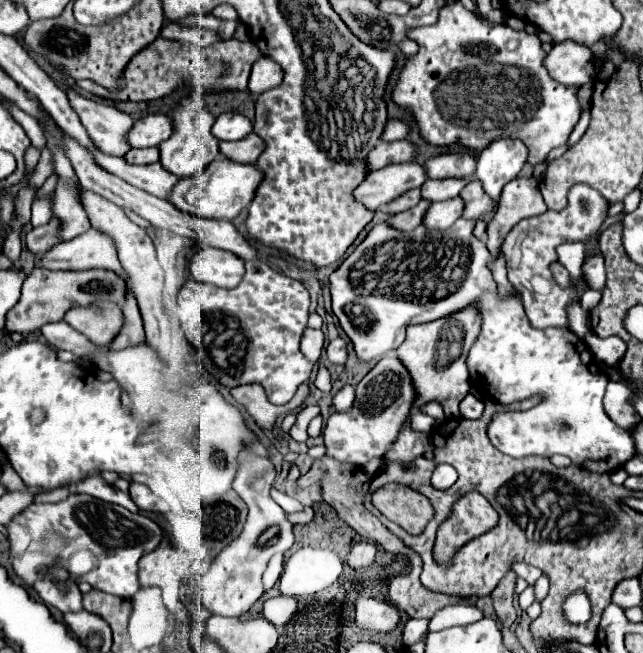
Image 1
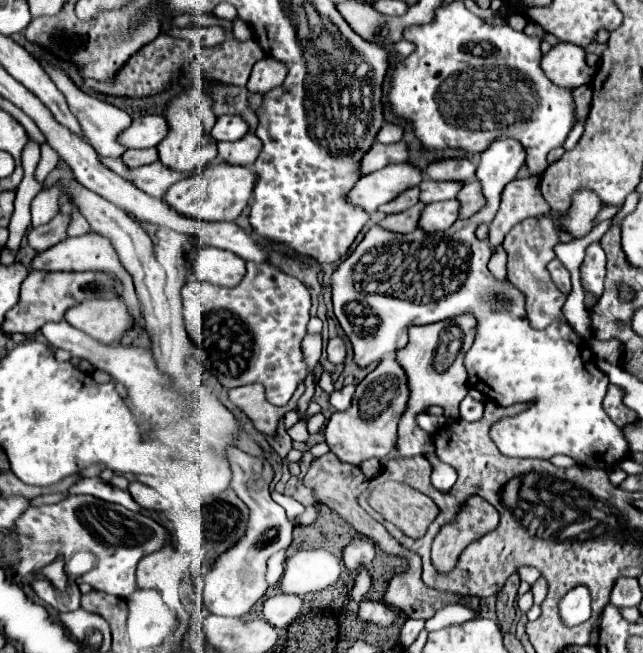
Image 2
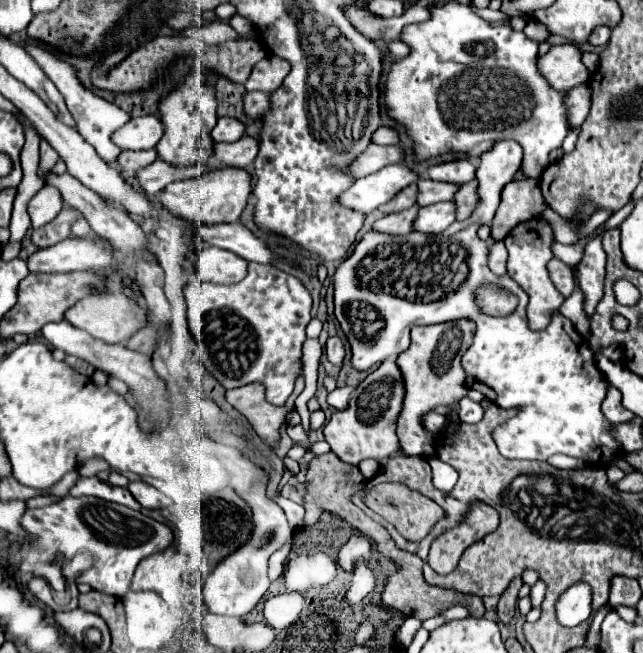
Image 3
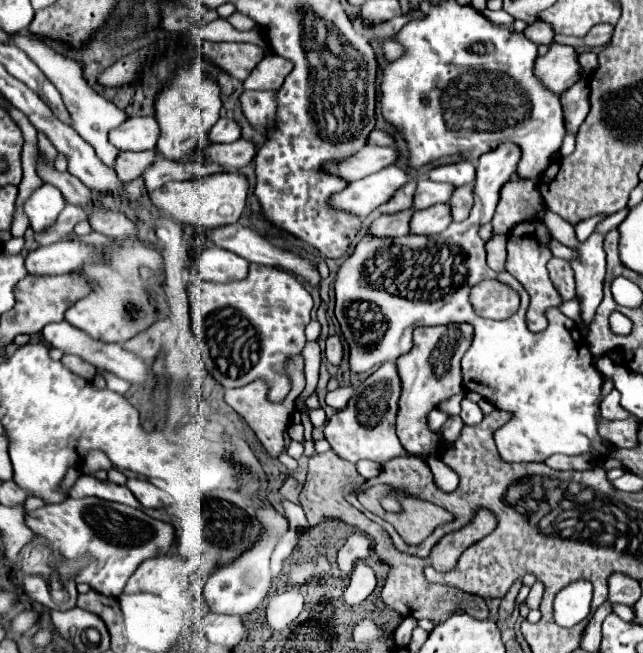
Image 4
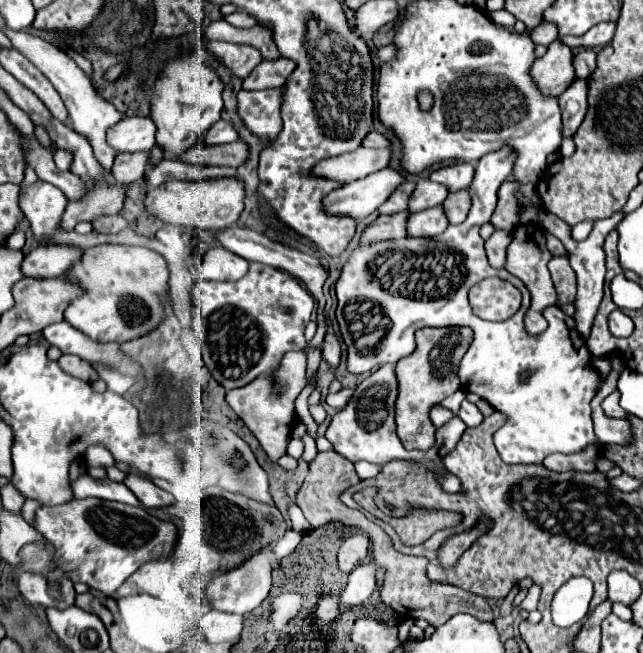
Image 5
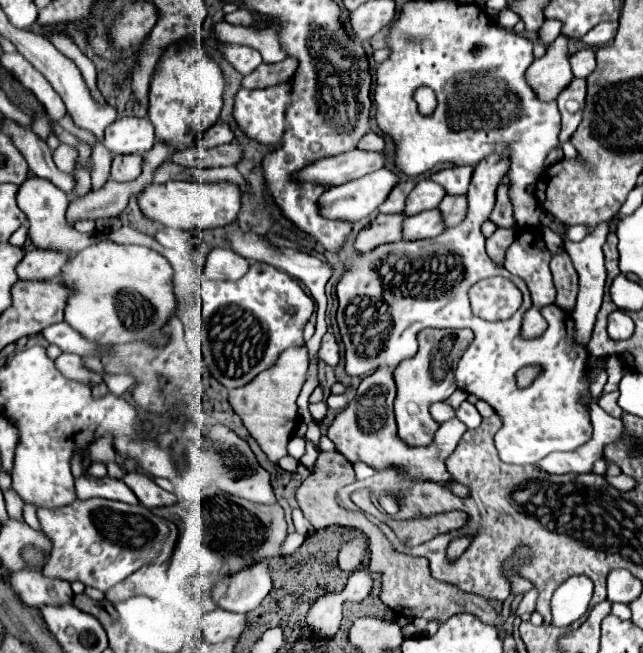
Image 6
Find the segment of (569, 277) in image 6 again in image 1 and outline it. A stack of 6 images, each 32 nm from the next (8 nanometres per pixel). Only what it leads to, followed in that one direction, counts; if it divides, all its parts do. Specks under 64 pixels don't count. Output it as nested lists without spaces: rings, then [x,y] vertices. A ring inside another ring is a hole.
[[[560,262],[552,264],[552,276],[554,276],[554,280],[556,280],[556,284],[560,288],[568,288],[570,286],[570,274],[568,274],[568,270]]]

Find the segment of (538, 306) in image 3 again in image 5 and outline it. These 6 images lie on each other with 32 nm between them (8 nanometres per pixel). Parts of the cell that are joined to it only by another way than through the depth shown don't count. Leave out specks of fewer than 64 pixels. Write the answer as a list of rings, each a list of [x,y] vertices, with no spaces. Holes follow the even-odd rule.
[[[528,224],[528,226],[518,226],[514,230],[514,240],[512,244],[508,246],[508,256],[506,256],[506,270],[514,276],[518,276],[526,288],[530,290],[530,296],[532,296],[532,306],[530,310],[526,312],[524,316],[524,328],[530,336],[538,336],[546,330],[546,318],[542,316],[542,310],[546,306],[552,306],[556,304],[556,290],[552,286],[552,280],[550,280],[550,272],[548,272],[548,262],[550,262],[552,254],[548,252],[546,248],[546,238],[544,238],[544,232],[540,226],[536,224]]]

